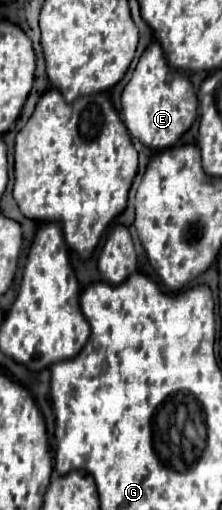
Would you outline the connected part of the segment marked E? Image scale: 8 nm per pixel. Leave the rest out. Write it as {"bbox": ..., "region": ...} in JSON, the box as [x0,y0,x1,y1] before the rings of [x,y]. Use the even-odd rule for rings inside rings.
{"bbox":[121,42,199,150],"region":[[[151,42],[123,90],[121,106],[123,122],[133,138],[137,138],[151,150],[167,150],[175,146],[177,140],[193,126],[199,102],[195,92],[191,92],[189,78],[183,72],[167,66],[161,46],[157,42]]]}

